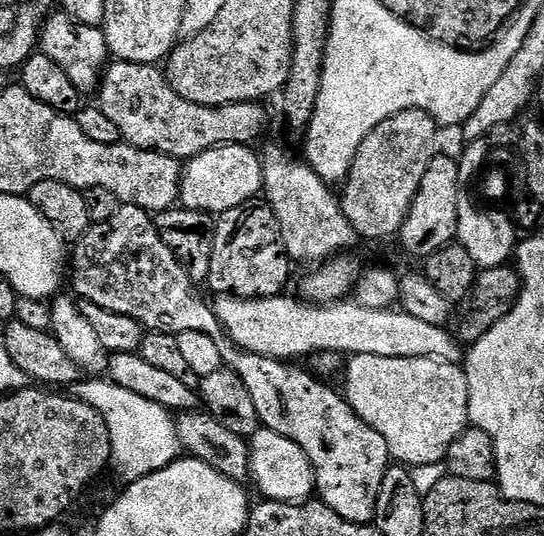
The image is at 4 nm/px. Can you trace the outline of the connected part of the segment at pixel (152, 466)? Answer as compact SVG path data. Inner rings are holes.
M81 379L69 385L72 398L90 404L106 420L111 436L111 469L124 486L136 483L181 457L183 447L177 434L177 419L156 401L146 400L124 386L105 380Z

